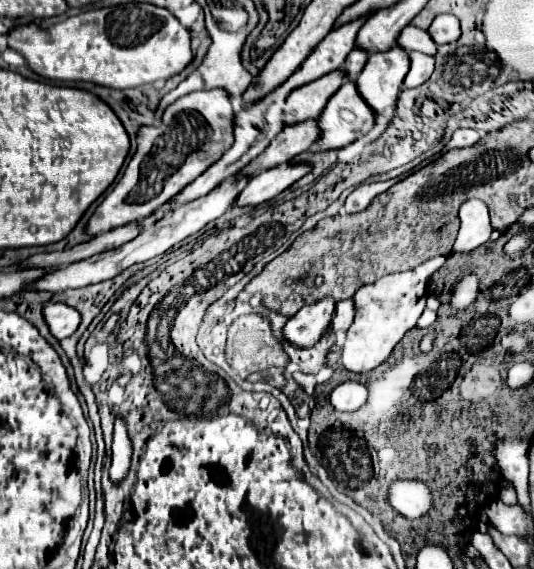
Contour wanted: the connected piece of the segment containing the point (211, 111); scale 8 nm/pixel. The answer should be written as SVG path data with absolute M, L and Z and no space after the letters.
M221 89L189 93L165 109L159 127L141 127L139 137L137 153L127 163L123 177L89 219L89 235L147 217L213 165L233 143L231 101Z

